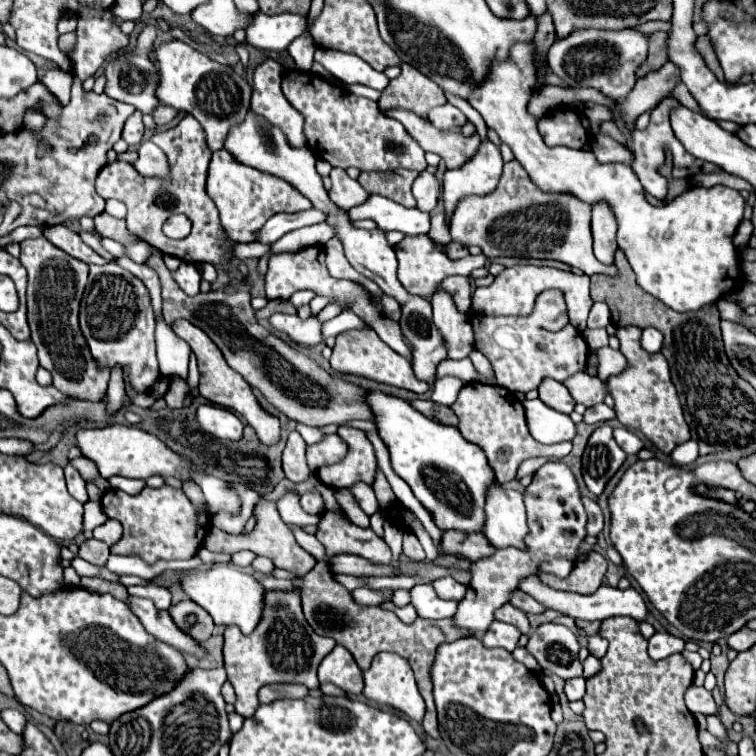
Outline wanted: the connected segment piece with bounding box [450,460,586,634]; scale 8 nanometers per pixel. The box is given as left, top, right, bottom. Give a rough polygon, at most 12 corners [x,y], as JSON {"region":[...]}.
{"region":[[548,460],[524,492],[528,552],[470,566],[450,618],[484,634],[520,578],[566,578],[586,536],[572,470]]}

